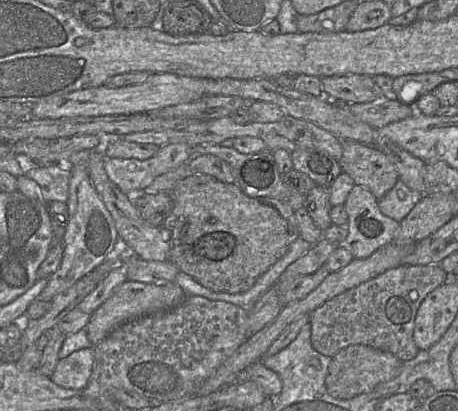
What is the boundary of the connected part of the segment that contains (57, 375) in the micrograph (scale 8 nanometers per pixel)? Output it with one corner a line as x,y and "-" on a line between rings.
81,349
60,359
51,380
65,389
82,390
91,378
94,368
93,349

